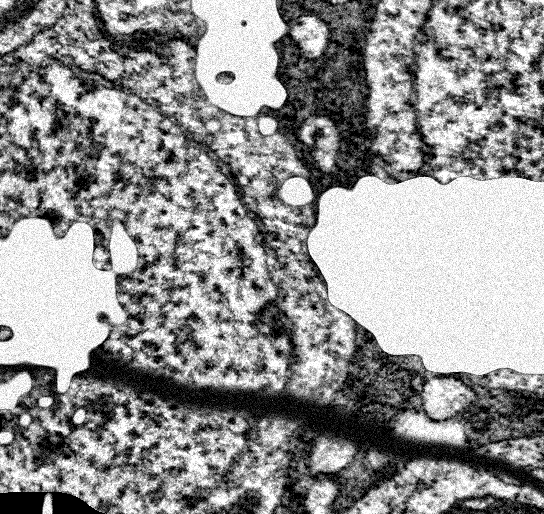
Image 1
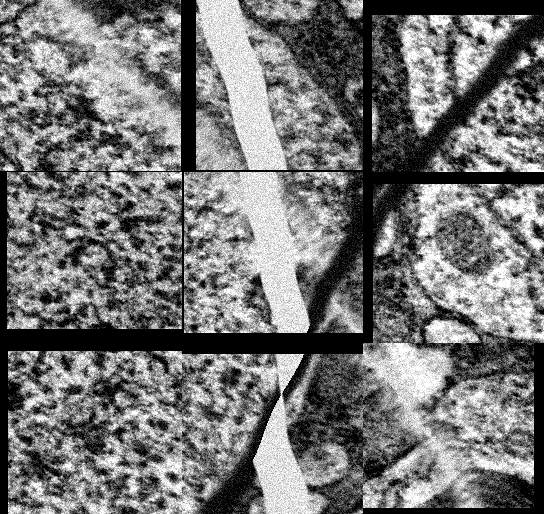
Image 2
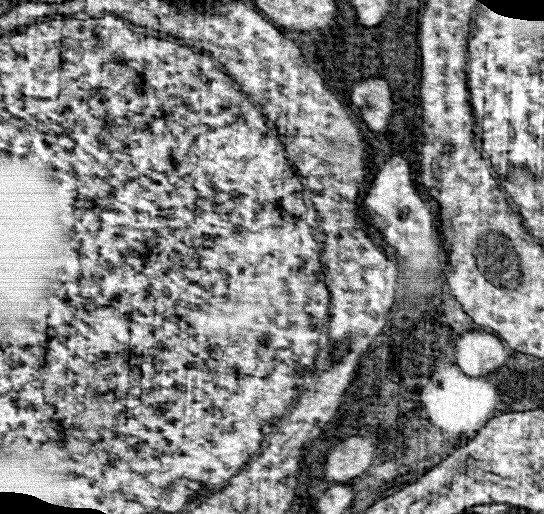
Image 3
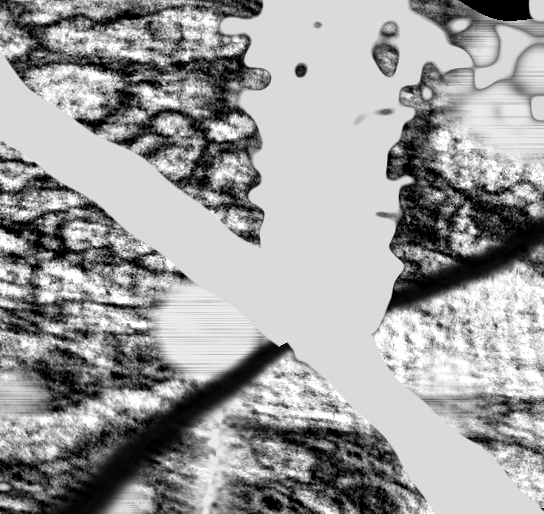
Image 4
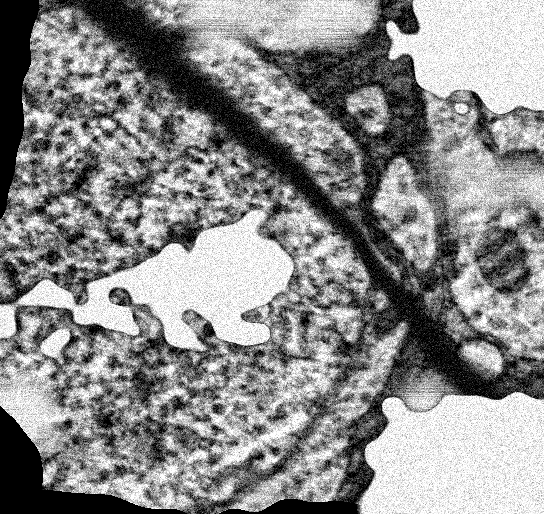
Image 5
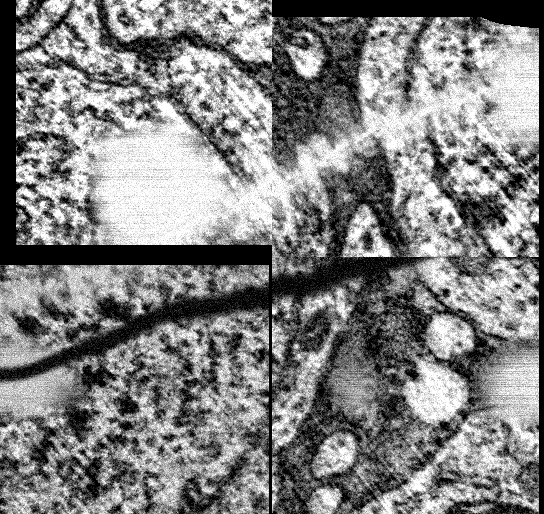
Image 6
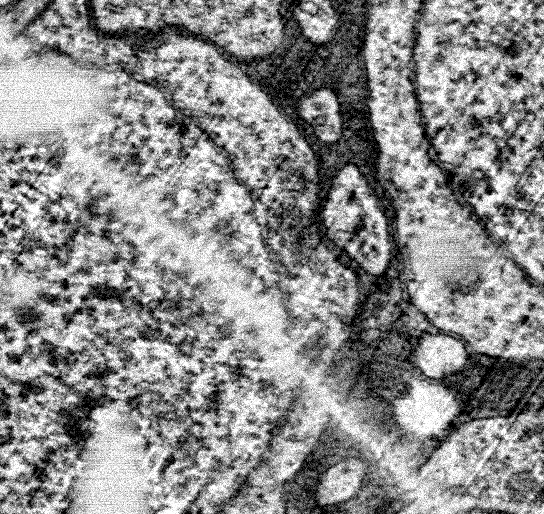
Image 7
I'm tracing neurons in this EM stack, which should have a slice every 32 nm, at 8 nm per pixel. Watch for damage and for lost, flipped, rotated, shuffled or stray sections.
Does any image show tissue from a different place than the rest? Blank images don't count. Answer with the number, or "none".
4

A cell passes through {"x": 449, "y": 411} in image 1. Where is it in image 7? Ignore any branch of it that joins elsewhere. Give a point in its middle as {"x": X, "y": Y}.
{"x": 437, "y": 355}

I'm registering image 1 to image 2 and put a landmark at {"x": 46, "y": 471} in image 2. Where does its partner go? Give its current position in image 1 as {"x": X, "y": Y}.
{"x": 57, "y": 453}

